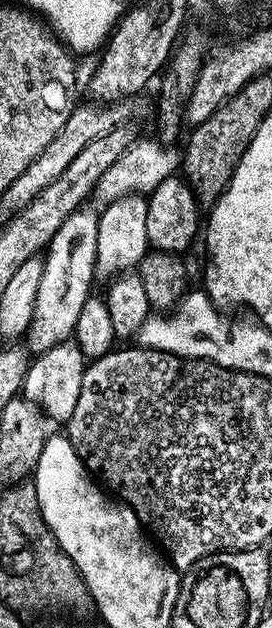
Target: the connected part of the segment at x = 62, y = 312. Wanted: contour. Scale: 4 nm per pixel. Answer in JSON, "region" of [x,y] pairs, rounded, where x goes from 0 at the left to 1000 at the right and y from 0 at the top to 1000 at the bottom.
{"region":[[[287,333],[257,339],[232,358],[202,365],[202,377],[188,377],[180,392],[162,395],[158,443],[143,447],[143,467],[129,467],[129,498],[99,529],[110,561],[147,562],[243,545],[272,532],[309,481],[346,462],[364,390],[360,338],[313,334]]]}

